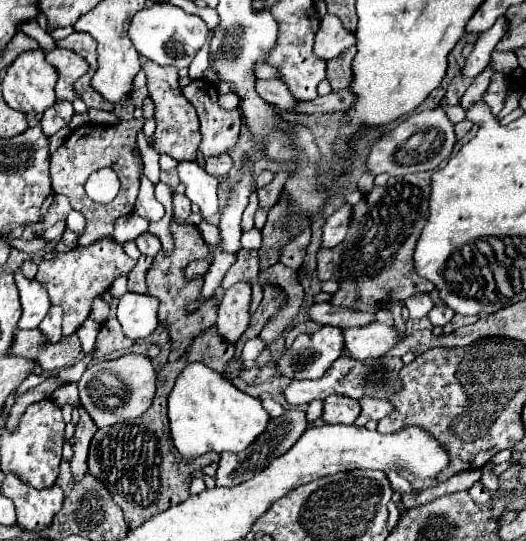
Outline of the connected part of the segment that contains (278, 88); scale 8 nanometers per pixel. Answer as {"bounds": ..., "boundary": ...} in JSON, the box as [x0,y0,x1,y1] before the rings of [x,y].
{"bounds":[257,79,297,111],"boundary":[[[269,79],[269,81],[257,81],[257,93],[265,99],[265,101],[269,101],[269,103],[273,103],[273,105],[277,105],[279,109],[283,109],[283,111],[295,111],[297,109],[297,99],[291,95],[291,91],[287,89],[287,85],[281,81],[281,79]]]}

